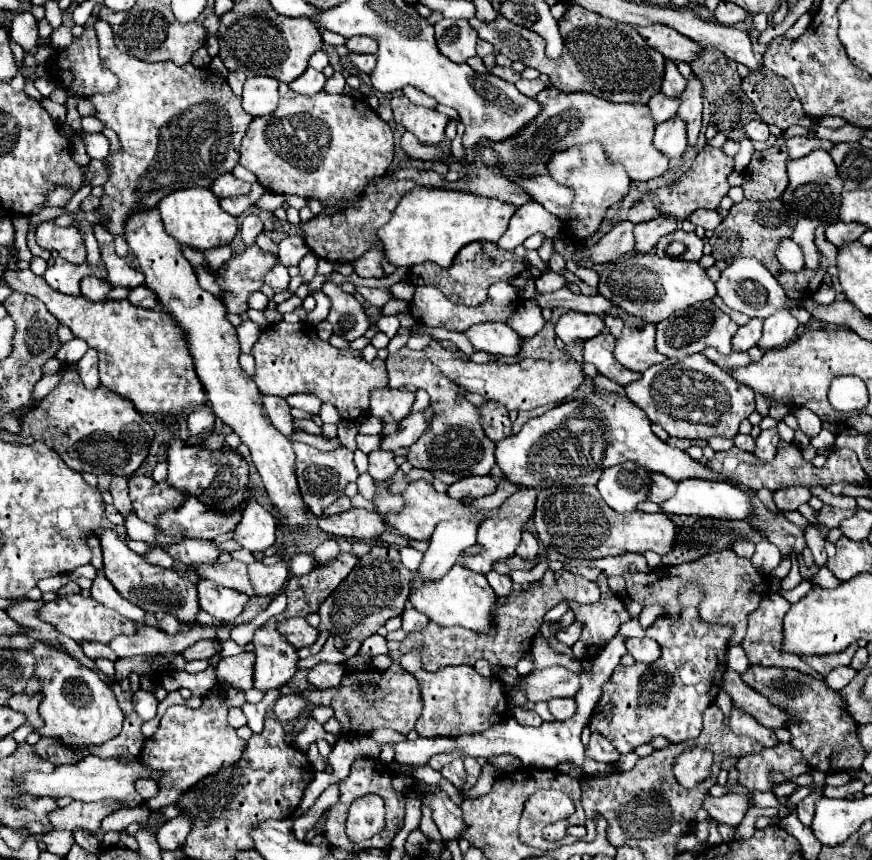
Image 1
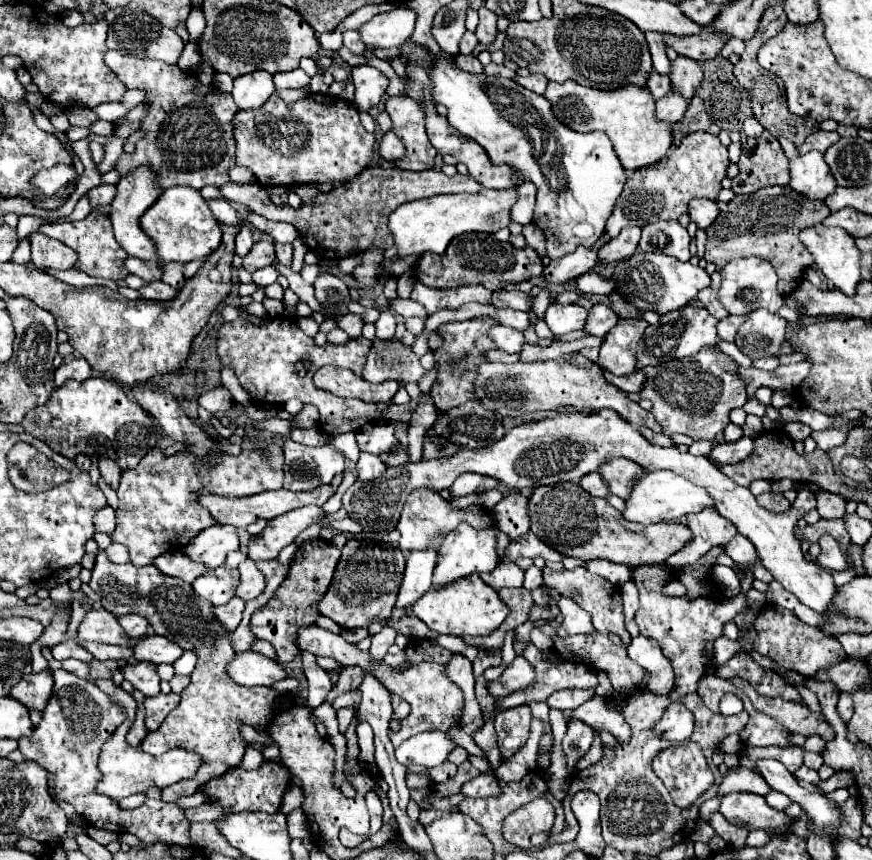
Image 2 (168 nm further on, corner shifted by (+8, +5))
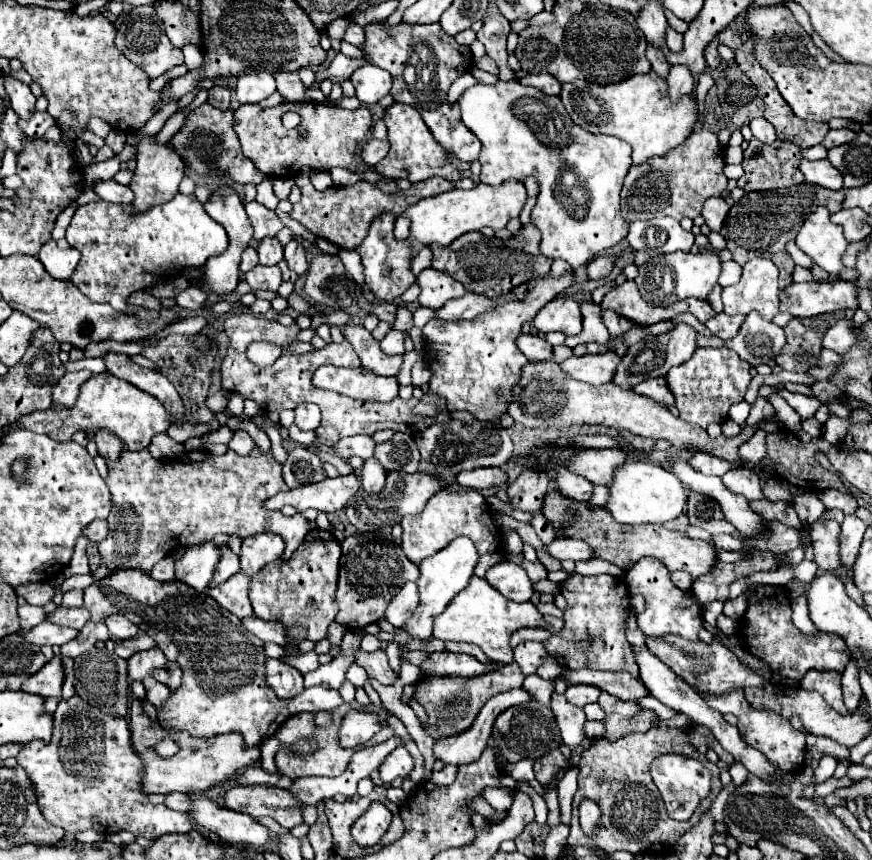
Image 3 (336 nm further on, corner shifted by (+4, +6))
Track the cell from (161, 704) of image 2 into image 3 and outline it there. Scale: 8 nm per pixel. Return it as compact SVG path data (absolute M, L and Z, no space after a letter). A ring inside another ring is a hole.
M149 680L149 682L143 682L145 684L145 690L147 690L147 700L155 706L155 708L163 708L163 704L165 704L165 700L169 698L169 694L171 694L171 690L165 686L165 684L161 684L161 682L157 682L157 680Z

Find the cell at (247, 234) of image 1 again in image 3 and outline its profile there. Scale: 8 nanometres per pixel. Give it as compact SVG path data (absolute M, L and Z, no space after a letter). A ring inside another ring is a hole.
M247 246L241 260L241 272L249 272L253 266L257 266L257 250L253 246Z

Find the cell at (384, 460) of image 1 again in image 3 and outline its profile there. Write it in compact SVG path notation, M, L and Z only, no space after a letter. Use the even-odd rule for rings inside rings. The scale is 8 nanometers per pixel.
M367 458L363 462L361 484L365 492L379 494L379 490L385 486L385 476L387 476L387 470L381 466L381 462L377 462L377 458Z

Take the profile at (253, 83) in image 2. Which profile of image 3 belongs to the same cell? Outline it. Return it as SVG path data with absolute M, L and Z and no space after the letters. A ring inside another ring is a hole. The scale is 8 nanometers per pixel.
M249 70L239 76L235 86L235 96L241 104L257 104L269 98L275 92L275 78L273 74L259 70Z

